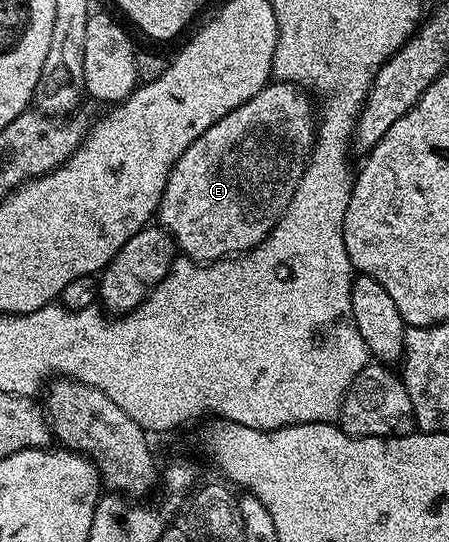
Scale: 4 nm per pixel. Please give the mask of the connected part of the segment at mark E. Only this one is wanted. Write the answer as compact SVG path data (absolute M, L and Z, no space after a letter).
M271 81L266 84L264 89L260 89L260 93L256 93L256 97L244 101L244 105L240 105L240 109L232 109L232 113L220 117L220 121L216 121L216 125L208 128L179 157L176 165L170 171L168 185L162 194L156 219L160 226L174 238L175 248L185 258L194 260L195 264L198 265L217 263L223 259L238 257L245 252L253 251L255 247L260 246L269 237L270 230L274 228L278 219L286 212L286 206L289 205L296 193L298 182L302 179L311 150L316 142L316 107L310 104L309 98L311 99L311 96L303 88L293 83Z

